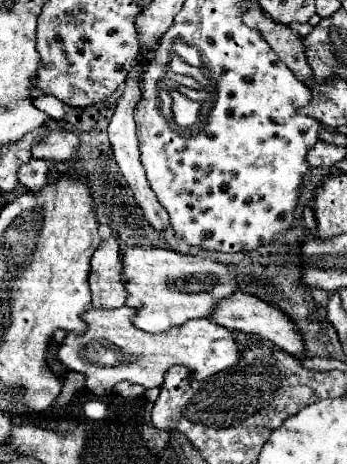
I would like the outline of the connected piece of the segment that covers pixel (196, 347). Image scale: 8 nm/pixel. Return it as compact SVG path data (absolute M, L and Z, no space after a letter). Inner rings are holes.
M123 305L119 309L89 309L83 321L87 323L87 331L81 335L67 333L57 347L57 359L67 369L85 375L85 387L95 397L109 395L119 381L137 383L145 389L161 387L165 371L173 365L189 367L195 379L207 379L239 359L239 343L233 339L233 333L209 319L191 319L163 333L145 333L131 325L129 307Z

